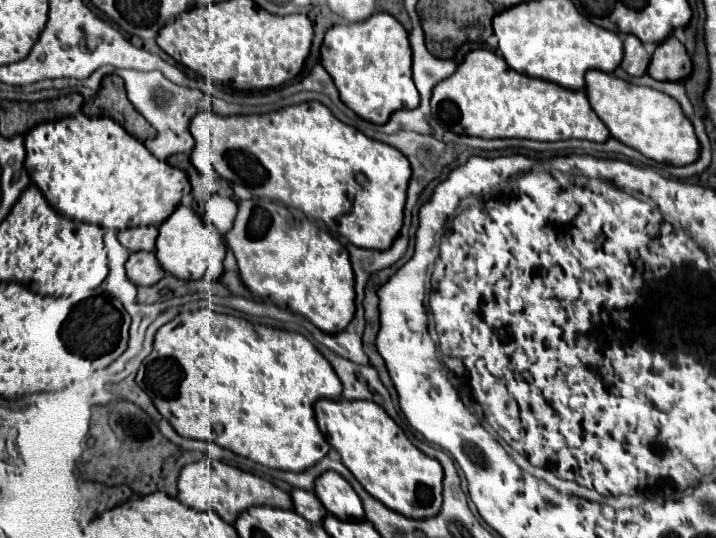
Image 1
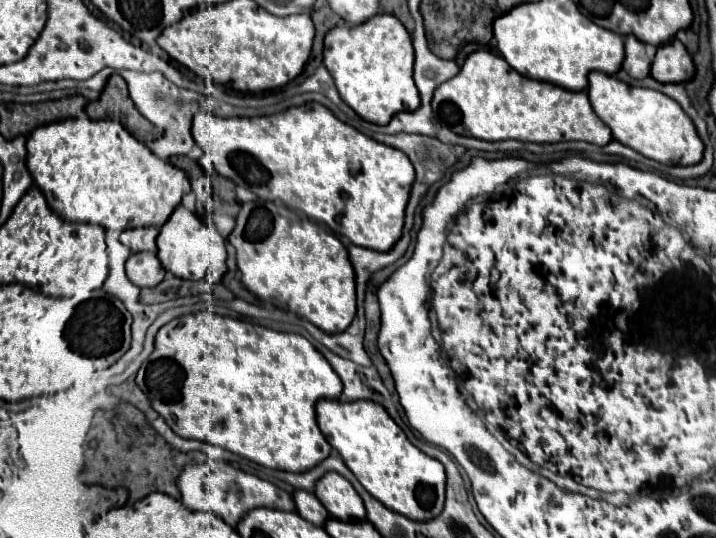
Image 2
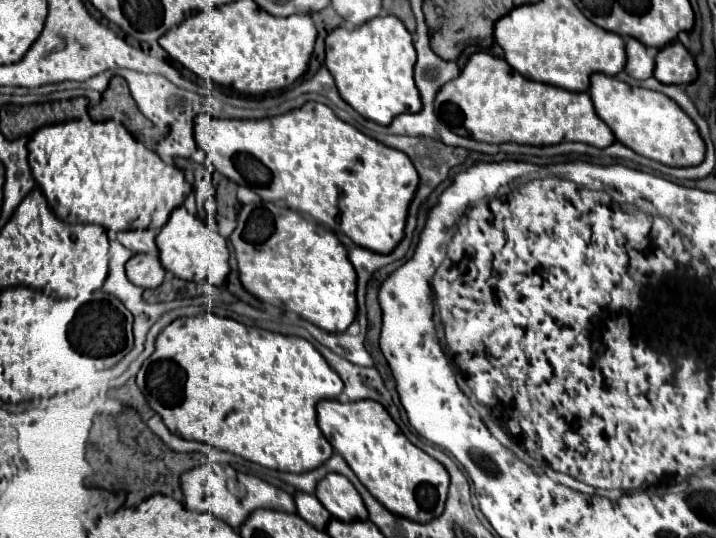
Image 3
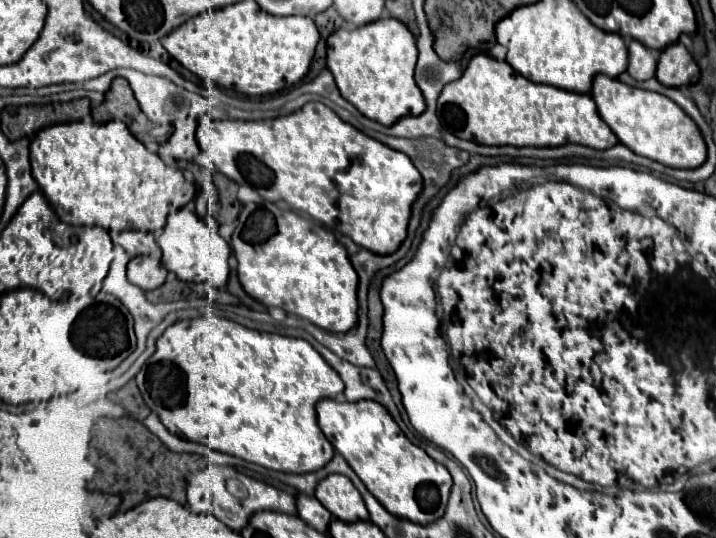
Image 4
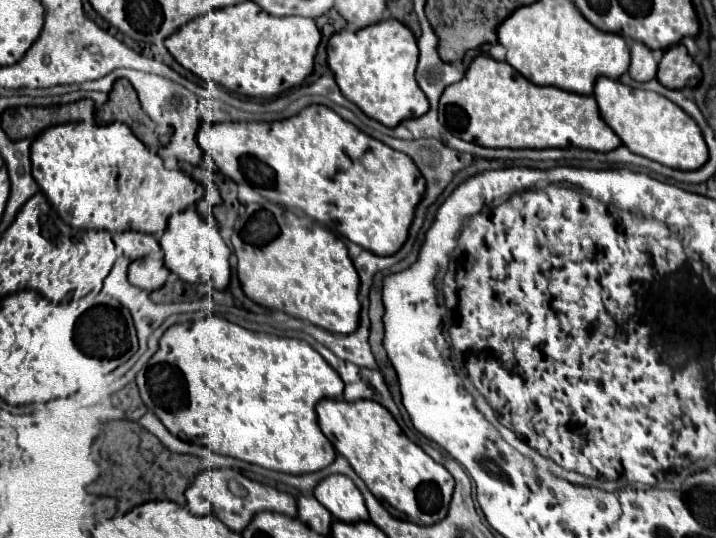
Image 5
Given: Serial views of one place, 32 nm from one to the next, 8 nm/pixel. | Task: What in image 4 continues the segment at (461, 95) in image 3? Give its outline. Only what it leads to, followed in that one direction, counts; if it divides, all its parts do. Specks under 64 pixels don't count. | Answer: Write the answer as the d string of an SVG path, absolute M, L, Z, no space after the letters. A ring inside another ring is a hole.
M488 54L474 56L462 78L444 86L438 98L438 118L454 136L486 146L544 148L582 144L594 150L608 150L618 144L614 132L600 118L590 94L534 84L510 68L510 64Z

